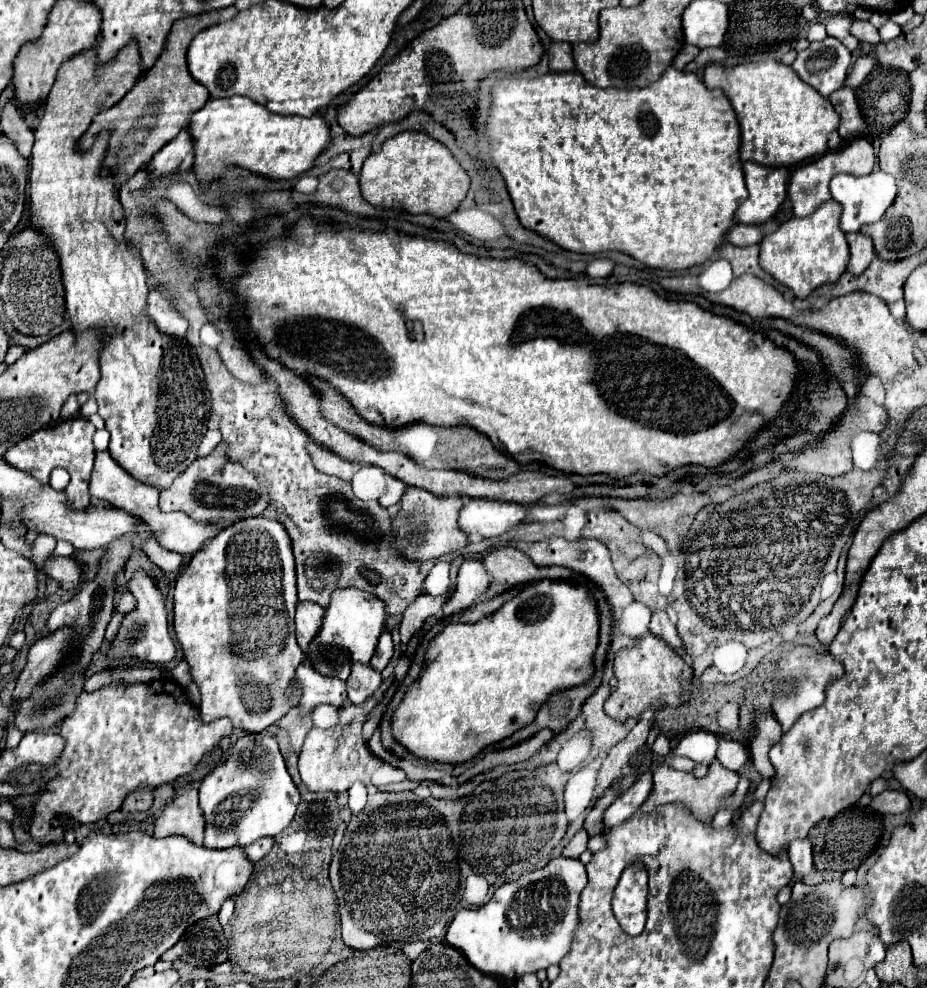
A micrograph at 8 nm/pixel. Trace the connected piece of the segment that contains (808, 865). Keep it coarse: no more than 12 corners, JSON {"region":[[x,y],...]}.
{"region":[[808,840],[790,844],[790,862],[800,880],[812,870]]}

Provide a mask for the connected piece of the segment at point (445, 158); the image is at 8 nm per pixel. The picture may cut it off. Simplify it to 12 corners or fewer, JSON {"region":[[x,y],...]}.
{"region":[[424,132],[366,158],[372,206],[448,218],[470,178]]}

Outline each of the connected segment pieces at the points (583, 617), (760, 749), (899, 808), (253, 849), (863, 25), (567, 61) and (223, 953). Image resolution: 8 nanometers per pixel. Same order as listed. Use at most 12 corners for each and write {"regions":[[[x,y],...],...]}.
{"regions":[[[586,586],[448,624],[392,720],[460,764],[594,676]],[[774,716],[756,720],[750,742],[754,768],[768,780],[776,772],[768,750],[782,738]],[[884,790],[872,798],[878,814],[902,814],[910,806],[908,796]],[[262,838],[246,846],[250,860],[258,862],[274,846],[274,838]],[[854,20],[850,34],[860,42],[880,44],[878,30],[866,20]],[[554,42],[548,52],[552,72],[576,68],[572,46]],[[216,916],[188,928],[162,960],[212,968],[228,960]]]}

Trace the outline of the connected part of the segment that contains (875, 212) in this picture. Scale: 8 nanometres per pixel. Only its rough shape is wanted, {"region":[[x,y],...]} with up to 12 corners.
{"region":[[882,170],[838,174],[830,192],[844,208],[840,228],[878,222],[896,198]]}

